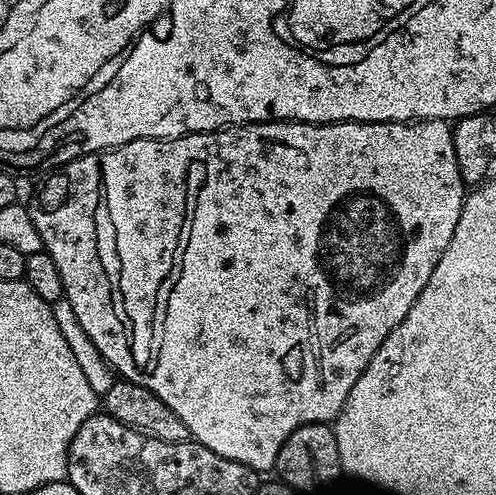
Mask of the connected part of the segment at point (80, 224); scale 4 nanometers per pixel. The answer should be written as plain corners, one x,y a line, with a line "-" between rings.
258,121
246,125
238,125
226,129
218,129
214,133
187,133
184,137
169,137
157,139
154,137
139,137
116,149
103,149
100,153
87,153
85,157
76,157
73,161
67,161
55,171
49,172
48,177
40,185
40,190
32,197
32,202
27,202
26,208
30,219
34,219
34,227
38,227
38,235
42,239
44,249
54,259
54,267
58,267
58,275
62,275
64,284
63,300
74,307
74,315
78,315
78,323
82,323
82,331
90,335
94,347
107,359
109,365
123,380
133,381
142,387
146,387
182,423
186,423
188,436
193,441
210,447
210,451
218,451
228,459
234,459
247,465
253,471
259,469
272,469
276,463
276,456
286,441
289,434
298,426
306,422
322,421
335,422
336,416
342,411
342,403
346,403
346,395
350,395
350,387
358,383
358,375
366,371
370,359
382,347
386,335
406,319
406,311
414,307
422,287
426,287
426,279
430,279
430,271
442,259
442,251
454,239
454,227
458,227
458,215
462,215
466,186
458,169
458,159
454,153
454,139
452,138
453,126
447,121
334,121
330,125
308,125
305,121

